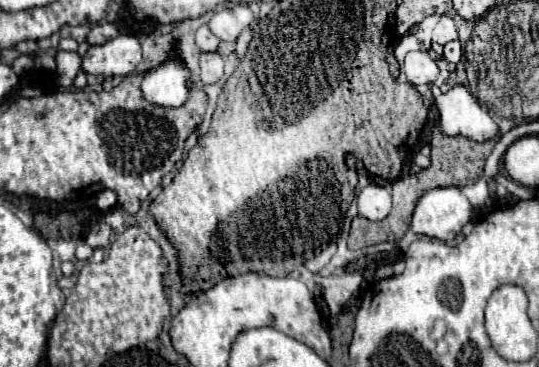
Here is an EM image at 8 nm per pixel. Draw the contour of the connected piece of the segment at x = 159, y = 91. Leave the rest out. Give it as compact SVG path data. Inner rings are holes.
M170 56L144 76L142 94L152 106L180 108L194 86L196 76L192 70L182 60Z

